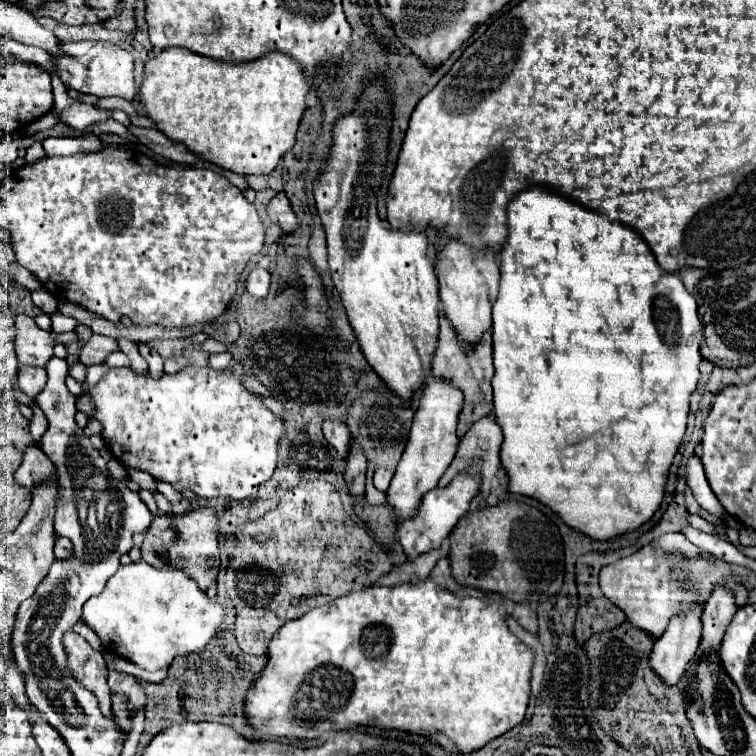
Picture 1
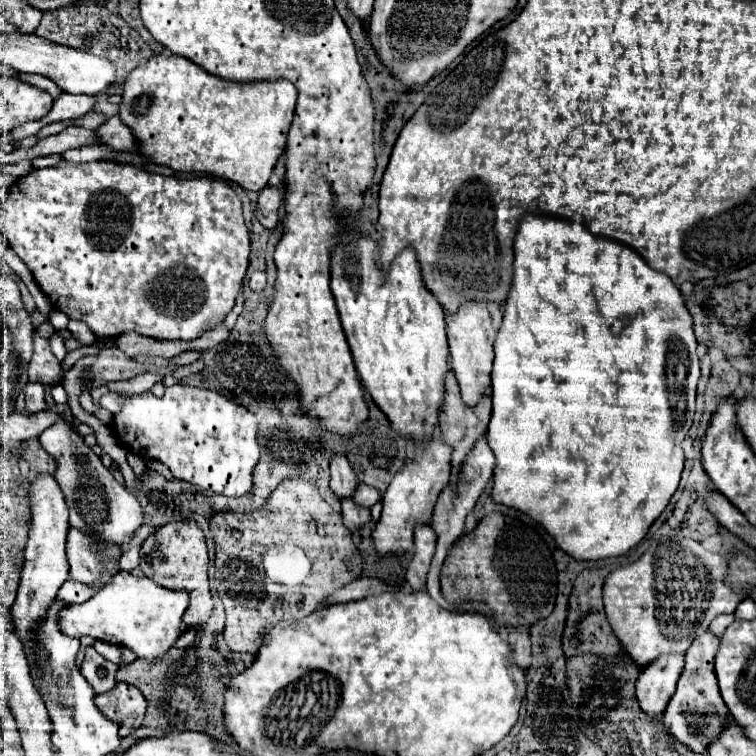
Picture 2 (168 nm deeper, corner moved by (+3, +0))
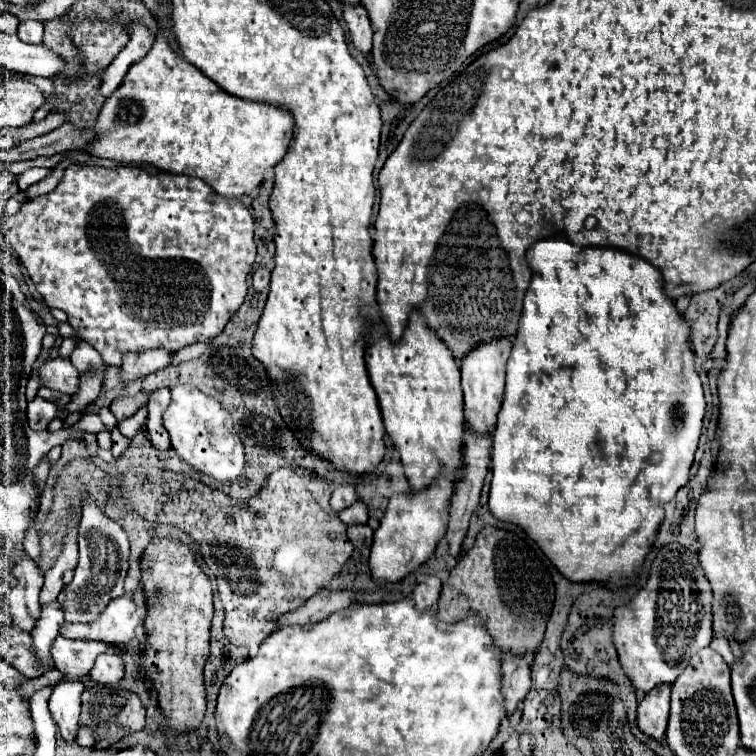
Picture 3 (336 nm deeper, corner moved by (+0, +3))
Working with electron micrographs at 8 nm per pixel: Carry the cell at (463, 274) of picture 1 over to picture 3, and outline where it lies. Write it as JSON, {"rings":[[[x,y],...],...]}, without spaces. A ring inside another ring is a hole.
{"rings":[[[496,340],[494,344],[482,344],[482,348],[474,348],[462,362],[462,390],[464,390],[464,414],[472,434],[476,436],[490,436],[498,422],[498,412],[504,398],[504,376],[506,376],[506,362],[510,358],[512,342],[510,340]]]}

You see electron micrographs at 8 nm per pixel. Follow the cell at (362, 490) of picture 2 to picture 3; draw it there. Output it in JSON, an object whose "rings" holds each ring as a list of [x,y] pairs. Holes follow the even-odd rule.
{"rings":[[[356,502],[356,504],[350,506],[346,512],[338,514],[338,518],[340,518],[346,526],[350,526],[350,524],[366,524],[366,522],[368,522],[368,510],[366,510],[366,506],[364,506],[362,502]]]}

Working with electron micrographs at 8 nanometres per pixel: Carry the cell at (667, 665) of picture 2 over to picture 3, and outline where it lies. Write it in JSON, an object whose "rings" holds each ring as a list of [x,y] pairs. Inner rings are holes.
{"rings":[[[658,686],[654,692],[646,694],[638,704],[636,726],[640,732],[650,736],[656,742],[664,740],[668,726],[668,708],[670,708],[670,686]]]}

